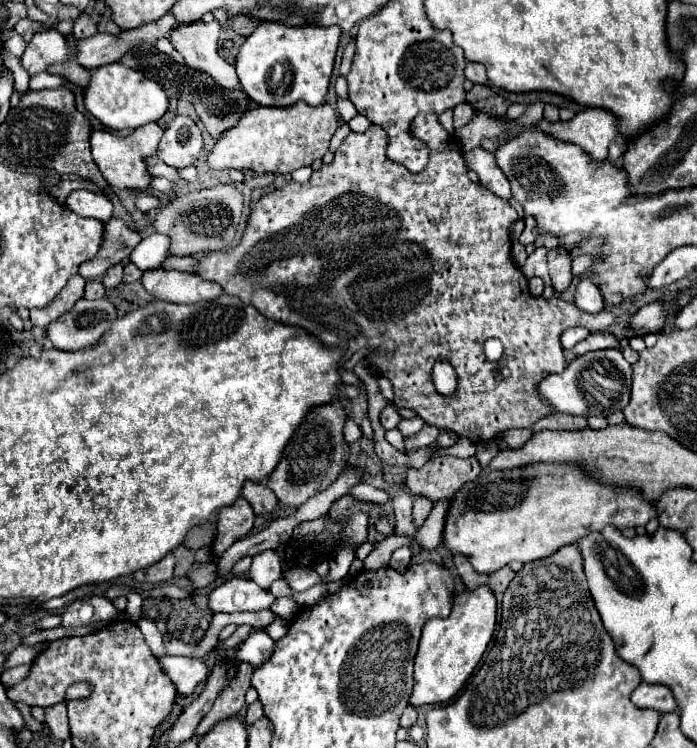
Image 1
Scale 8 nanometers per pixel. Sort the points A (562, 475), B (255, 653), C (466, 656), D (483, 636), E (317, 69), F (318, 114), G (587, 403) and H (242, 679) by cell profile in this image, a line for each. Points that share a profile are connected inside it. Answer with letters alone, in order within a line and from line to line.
A
B
C D
E
F
G
H

